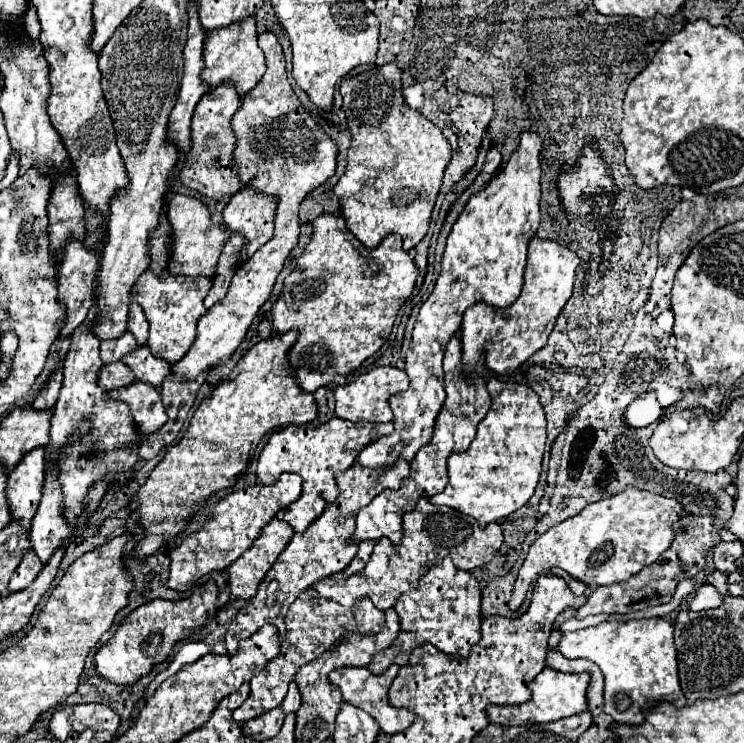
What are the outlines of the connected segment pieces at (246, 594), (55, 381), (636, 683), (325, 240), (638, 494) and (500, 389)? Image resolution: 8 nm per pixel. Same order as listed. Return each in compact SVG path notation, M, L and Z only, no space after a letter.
M274 518L266 526L266 530L262 530L254 546L246 550L234 564L230 564L228 568L230 594L242 600L254 598L258 584L272 568L280 552L286 548L286 542L292 540L292 536L294 536L292 526L286 526L286 522Z
M62 364L58 366L58 370L50 376L50 380L46 382L46 388L40 390L40 394L34 398L34 408L52 408L54 402L58 400L60 394L60 386L62 386Z
M664 618L642 620L608 620L592 628L562 634L558 650L566 658L586 658L604 674L604 712L620 724L638 724L644 714L642 708L666 700L676 708L686 706L678 682L678 660L674 646L674 626Z
M322 214L314 218L312 226L312 242L298 258L296 270L288 274L282 296L272 308L274 332L282 334L292 328L300 330L298 340L290 350L290 364L296 368L296 380L306 392L316 392L320 386L328 386L336 374L346 376L354 372L366 358L380 350L380 346L388 340L392 332L400 306L412 294L418 276L418 266L408 256L408 252L402 250L402 238L398 234L386 236L384 244L380 244L376 250L368 250L348 230L342 216Z
M628 486L622 494L602 498L586 506L580 514L552 526L534 540L518 572L510 598L510 610L516 612L522 606L534 580L548 568L562 568L572 578L588 586L606 586L628 580L644 566L656 562L658 556L672 544L672 524L680 520L680 512L682 506L676 500L658 496L654 492L644 492L634 486Z
M492 378L488 382L488 392L492 396L492 406L478 424L474 442L466 452L448 458L448 486L444 492L430 498L432 504L444 504L476 518L482 528L506 518L530 500L540 478L546 442L544 410L532 388Z

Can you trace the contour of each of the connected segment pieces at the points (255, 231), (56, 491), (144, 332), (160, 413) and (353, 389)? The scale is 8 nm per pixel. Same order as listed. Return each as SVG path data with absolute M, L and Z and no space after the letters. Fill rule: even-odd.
M244 186L238 190L224 208L224 222L232 228L232 232L246 236L246 246L242 248L240 260L248 260L262 244L266 244L274 236L274 212L278 206L278 198L270 198L268 194Z
M46 462L46 484L42 490L42 500L32 518L32 548L38 554L40 562L46 564L52 554L74 536L74 530L68 526L66 518L62 518L62 492L58 486L58 470L52 462Z
M132 296L132 300L130 300L128 330L134 334L138 346L144 346L144 344L146 344L146 340L148 340L148 322L146 322L146 316L144 316L144 312L142 312L142 308L140 308L140 304L136 302L134 296Z
M134 382L134 386L128 386L126 390L112 390L110 398L126 402L130 406L140 434L154 434L168 420L160 392L142 382Z
M378 366L366 374L360 374L352 384L344 384L334 390L336 416L350 422L392 422L392 410L388 406L388 398L406 388L408 388L408 376L404 370L398 370L394 366Z

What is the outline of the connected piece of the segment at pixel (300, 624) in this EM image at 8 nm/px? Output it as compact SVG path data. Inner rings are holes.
M309 588L308 591L306 589L302 593L302 598L298 598L290 606L290 610L286 614L286 640L282 642L280 654L268 662L268 666L262 674L256 674L250 680L250 696L246 698L246 702L240 708L236 708L232 712L234 722L244 724L252 718L262 716L264 712L268 712L272 708L278 708L282 704L296 672L304 664L316 660L324 650L338 644L346 634L350 634L350 632L358 632L364 636L378 634L384 626L384 612L378 610L368 598L358 602L358 606L354 606L354 608L344 608L344 606L338 606L338 602L320 597L316 590Z

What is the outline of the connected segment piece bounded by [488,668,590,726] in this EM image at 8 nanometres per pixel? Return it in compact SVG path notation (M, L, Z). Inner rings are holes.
M544 668L530 684L532 700L518 706L488 706L488 718L494 724L502 726L518 726L528 722L554 722L560 718L568 718L572 714L580 714L586 710L586 686L590 682L590 674L564 674L554 668Z

